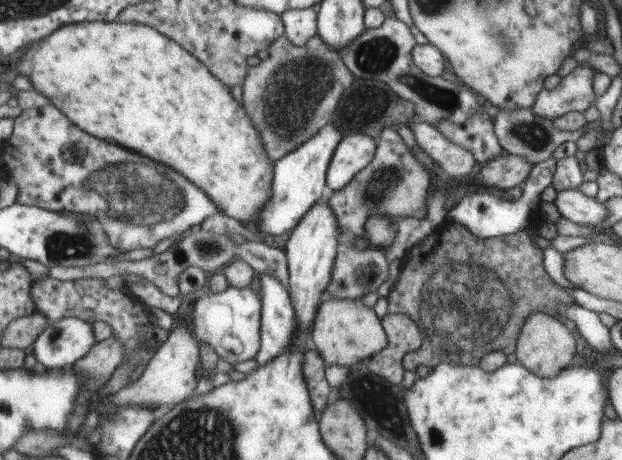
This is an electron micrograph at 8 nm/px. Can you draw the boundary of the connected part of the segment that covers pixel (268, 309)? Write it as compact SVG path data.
M258 273L256 284L260 293L260 347L254 359L259 365L266 365L272 359L276 359L276 355L282 355L290 347L298 325L294 325L296 315L294 315L289 293L280 280L266 273Z

